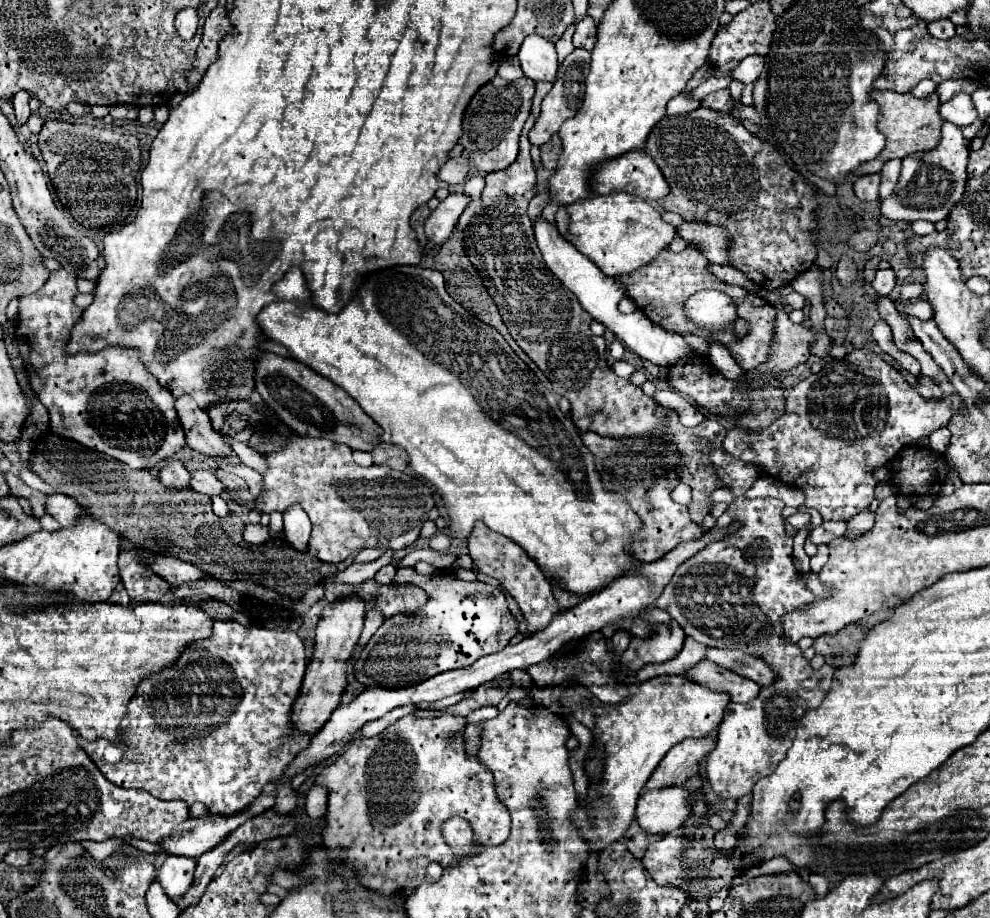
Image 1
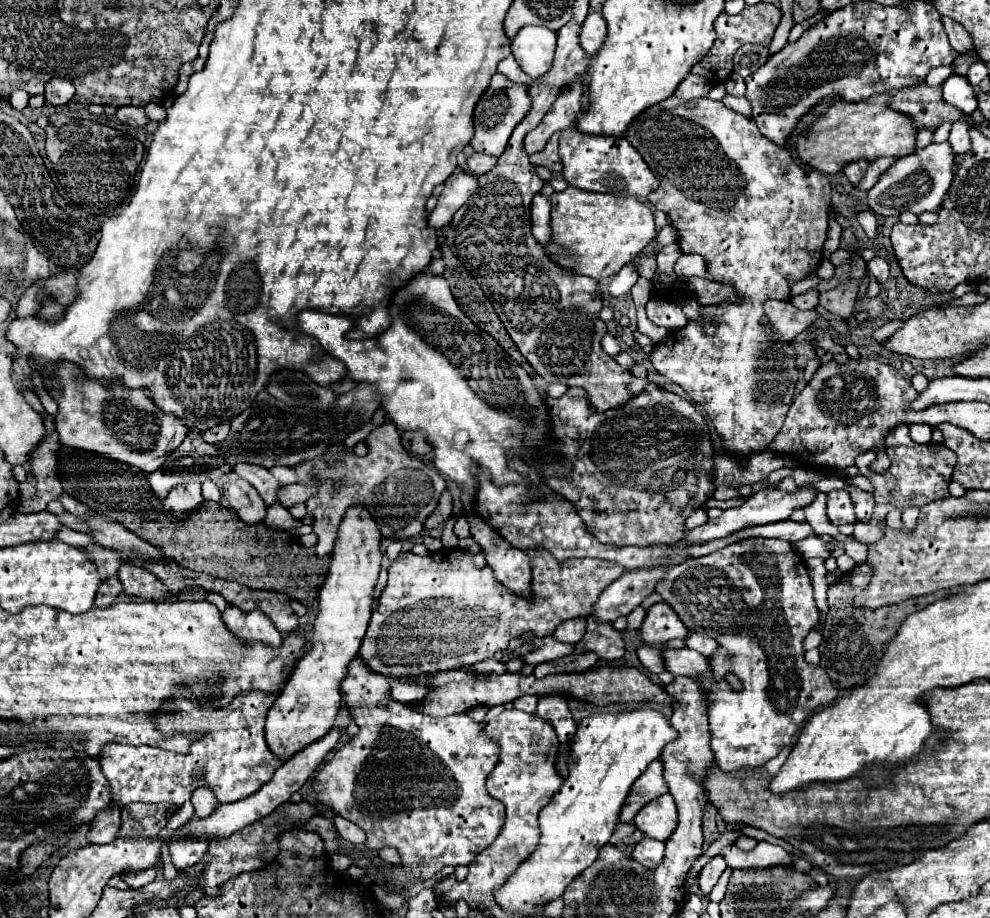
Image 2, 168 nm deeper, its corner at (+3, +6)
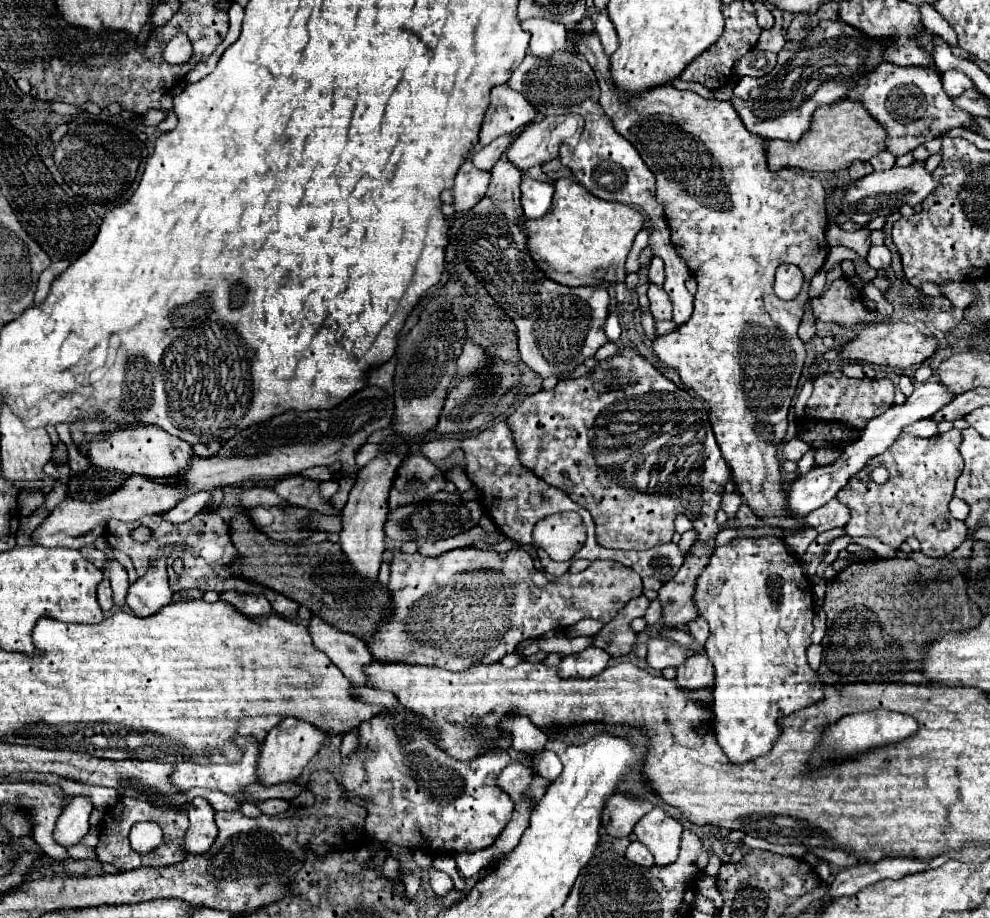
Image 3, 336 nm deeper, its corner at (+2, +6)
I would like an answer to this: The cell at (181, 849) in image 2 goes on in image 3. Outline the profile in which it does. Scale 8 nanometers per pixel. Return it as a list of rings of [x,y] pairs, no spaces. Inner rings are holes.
[[[194,798],[188,808],[190,828],[184,838],[184,850],[190,854],[204,854],[216,840],[216,810],[204,798]]]

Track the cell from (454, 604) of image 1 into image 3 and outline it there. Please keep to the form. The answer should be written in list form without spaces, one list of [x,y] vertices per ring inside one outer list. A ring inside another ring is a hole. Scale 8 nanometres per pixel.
[[[458,548],[450,550],[438,558],[426,558],[422,554],[394,554],[392,574],[388,588],[392,592],[394,614],[386,620],[380,630],[374,634],[368,648],[376,660],[420,664],[420,666],[438,666],[452,672],[466,670],[474,664],[494,664],[500,662],[506,654],[514,652],[522,640],[538,640],[546,632],[560,632],[584,618],[594,618],[610,622],[626,602],[642,594],[642,578],[610,560],[594,560],[590,566],[578,574],[566,572],[556,582],[548,582],[544,572],[538,570],[532,562],[532,556],[524,554],[526,550],[510,550],[498,554],[494,550],[478,548]]]

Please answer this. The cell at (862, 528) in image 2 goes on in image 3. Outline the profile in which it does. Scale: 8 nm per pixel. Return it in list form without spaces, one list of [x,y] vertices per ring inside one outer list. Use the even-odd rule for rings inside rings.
[[[952,428],[950,432],[944,432],[944,434],[936,434],[932,438],[918,438],[914,434],[908,434],[908,432],[902,432],[896,442],[890,446],[890,450],[886,450],[882,456],[876,456],[874,460],[868,462],[868,466],[864,470],[860,470],[856,476],[852,476],[848,480],[848,484],[836,494],[836,498],[848,506],[850,510],[850,522],[844,526],[846,534],[858,538],[858,536],[874,536],[878,538],[880,542],[884,544],[890,544],[894,548],[900,548],[900,544],[908,538],[908,536],[914,536],[920,540],[922,544],[922,554],[924,556],[930,556],[930,558],[942,558],[946,554],[950,554],[952,550],[956,550],[968,536],[968,528],[964,522],[956,520],[950,516],[948,512],[948,504],[952,500],[952,494],[954,494],[954,484],[958,480],[958,476],[962,474],[962,468],[964,468],[964,462],[962,462],[962,456],[960,456],[960,446],[962,442],[962,432]],[[878,466],[886,466],[888,472],[890,472],[890,478],[886,484],[874,484],[874,480],[870,478],[870,472]],[[936,516],[946,516],[950,520],[950,526],[948,530],[936,530],[934,528],[934,518]]]

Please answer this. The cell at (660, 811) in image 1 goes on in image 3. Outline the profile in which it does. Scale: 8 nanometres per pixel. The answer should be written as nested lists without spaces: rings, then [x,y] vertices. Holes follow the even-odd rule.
[[[654,808],[636,824],[634,834],[652,852],[656,866],[666,866],[678,858],[682,830],[682,824],[670,818],[666,810]]]

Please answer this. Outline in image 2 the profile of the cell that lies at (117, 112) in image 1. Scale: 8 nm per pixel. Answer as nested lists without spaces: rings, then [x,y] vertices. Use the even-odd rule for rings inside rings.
[[[121,106],[117,110],[117,118],[129,126],[145,126],[149,122],[143,108],[137,108],[137,106]]]

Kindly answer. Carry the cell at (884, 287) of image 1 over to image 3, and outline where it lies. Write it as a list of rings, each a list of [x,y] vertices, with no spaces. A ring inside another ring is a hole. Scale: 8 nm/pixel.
[[[872,246],[870,252],[868,252],[868,256],[866,256],[866,262],[872,268],[880,270],[882,266],[888,266],[890,264],[890,250],[886,246]]]

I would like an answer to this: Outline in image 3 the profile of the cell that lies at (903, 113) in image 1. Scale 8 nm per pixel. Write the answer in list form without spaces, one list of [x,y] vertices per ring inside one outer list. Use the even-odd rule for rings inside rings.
[[[842,100],[834,106],[822,106],[814,112],[812,124],[798,142],[770,142],[766,144],[768,166],[772,172],[780,168],[800,168],[810,172],[836,172],[850,168],[854,160],[870,160],[886,150],[886,130],[862,108],[860,102]]]

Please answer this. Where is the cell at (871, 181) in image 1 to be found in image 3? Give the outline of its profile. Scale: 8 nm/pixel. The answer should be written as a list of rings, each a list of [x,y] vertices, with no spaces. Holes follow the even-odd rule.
[[[854,162],[854,164],[848,168],[848,172],[850,172],[850,178],[852,178],[852,180],[858,180],[858,178],[864,178],[866,174],[874,172],[874,168],[870,166],[870,162]]]

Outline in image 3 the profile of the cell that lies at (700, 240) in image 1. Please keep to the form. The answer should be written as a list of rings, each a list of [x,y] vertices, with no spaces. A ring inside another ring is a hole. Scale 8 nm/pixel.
[[[522,176],[522,210],[526,218],[542,218],[550,204],[552,204],[552,194],[554,194],[554,184],[534,180],[528,176]]]

